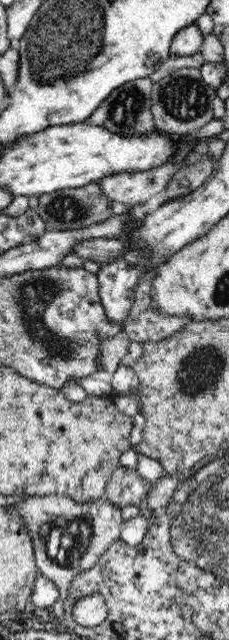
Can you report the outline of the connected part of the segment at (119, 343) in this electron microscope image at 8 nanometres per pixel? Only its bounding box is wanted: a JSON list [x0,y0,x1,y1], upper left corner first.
[96,333,130,377]

